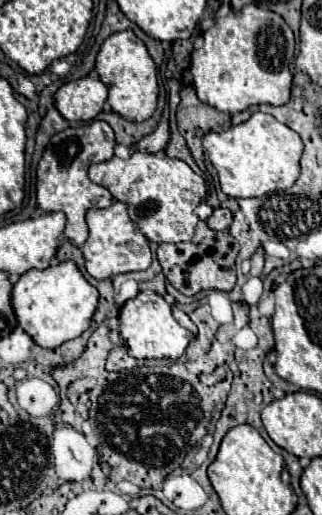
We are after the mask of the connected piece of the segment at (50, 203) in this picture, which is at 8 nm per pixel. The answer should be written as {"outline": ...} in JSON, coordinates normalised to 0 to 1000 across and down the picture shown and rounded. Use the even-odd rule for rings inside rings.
{"outline":[[[289,235],[252,247],[214,247],[177,262],[158,266],[146,278],[146,289],[121,313],[115,324],[115,394],[134,410],[196,410],[208,417],[208,441],[202,456],[208,464],[252,480],[270,468],[276,441],[264,429],[264,414],[276,406],[320,406],[351,394],[351,379],[289,355],[270,344],[270,328],[283,317],[314,317],[351,305],[351,285],[357,285],[357,262],[339,239],[326,235]]]}

